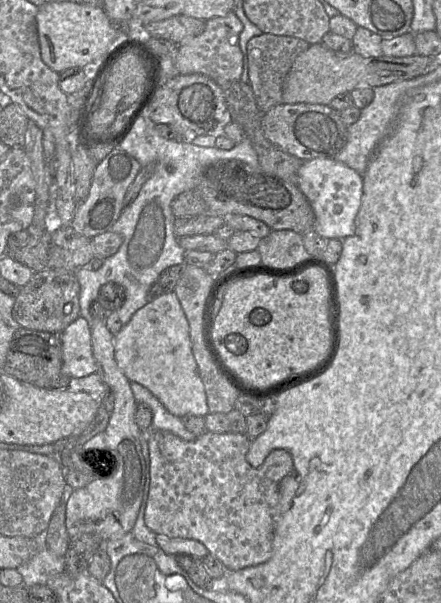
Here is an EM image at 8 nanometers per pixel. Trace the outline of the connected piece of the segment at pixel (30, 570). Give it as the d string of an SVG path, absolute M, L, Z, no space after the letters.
M45 531L38 536L29 538L36 538L36 551L27 562L20 565L16 569L22 575L24 587L30 587L35 584L46 586L51 578L58 574L64 573L65 559L64 557L57 556L48 550L45 541Z

